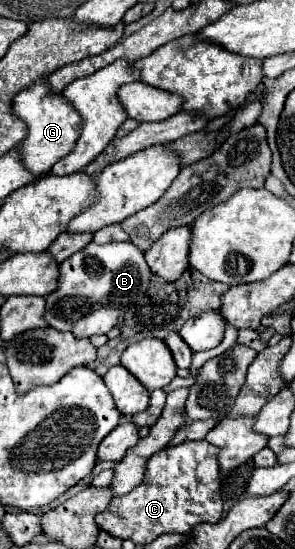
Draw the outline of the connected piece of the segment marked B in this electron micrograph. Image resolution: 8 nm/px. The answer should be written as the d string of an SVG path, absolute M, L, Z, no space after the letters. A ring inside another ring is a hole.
M130 240L128 242L112 242L112 244L88 244L82 252L76 252L68 260L60 264L62 268L62 278L60 278L60 288L52 294L46 296L46 322L48 326L56 330L68 330L76 338L90 338L94 334L108 334L124 316L126 308L132 306L138 298L146 294L148 282L150 282L150 268L144 260L144 252L138 250Z

